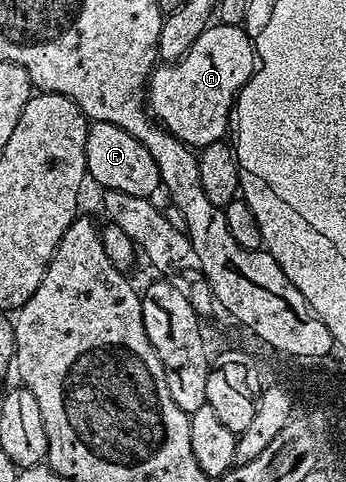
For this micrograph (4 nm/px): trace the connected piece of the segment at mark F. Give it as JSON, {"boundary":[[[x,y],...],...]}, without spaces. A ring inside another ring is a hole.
{"boundary":[[[93,123],[90,126],[85,150],[85,170],[105,191],[122,191],[147,199],[156,196],[156,191],[161,187],[161,170],[155,165],[155,157],[151,157],[148,149],[138,139],[131,137],[131,133],[110,123]]]}

